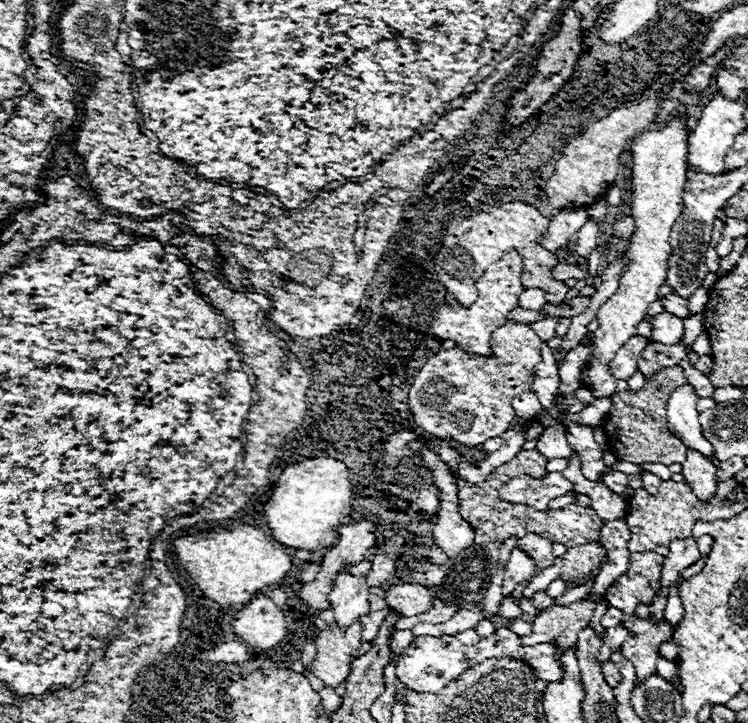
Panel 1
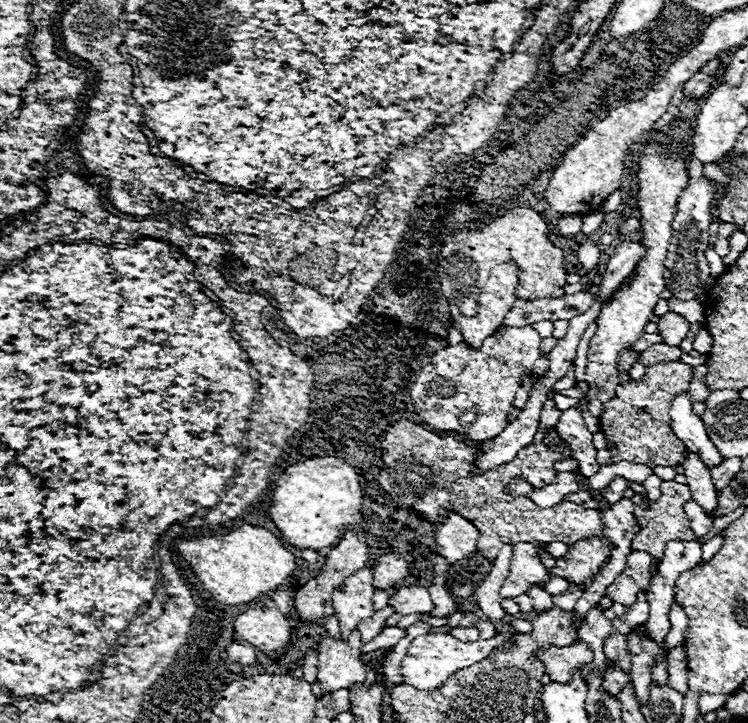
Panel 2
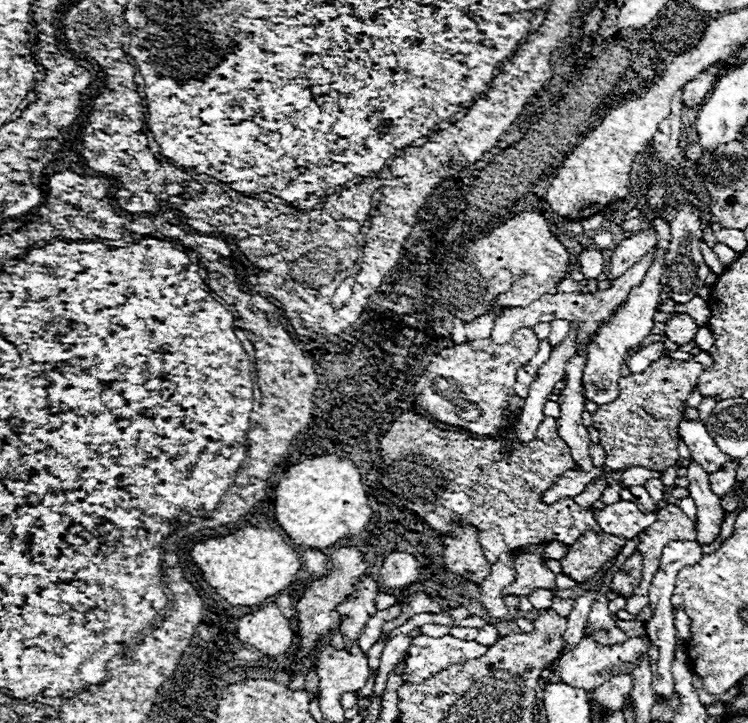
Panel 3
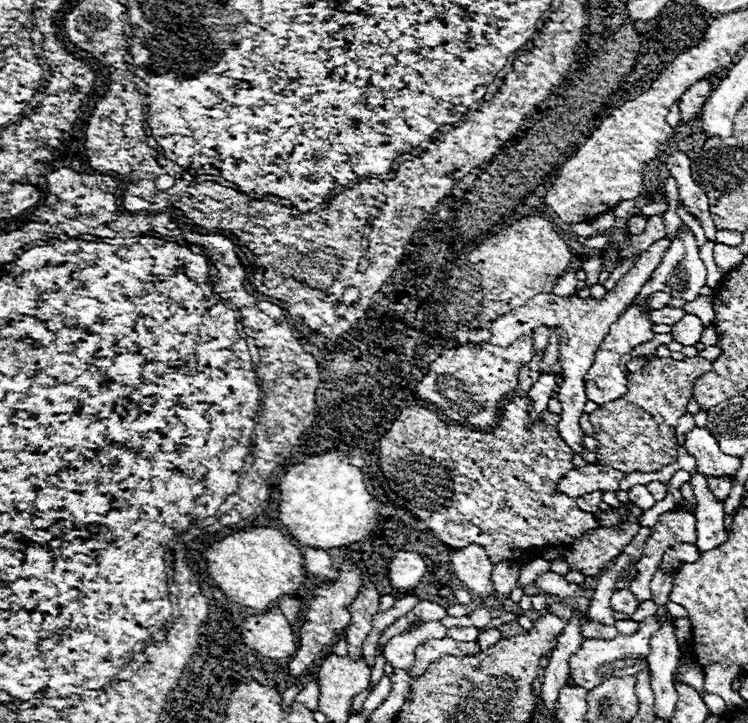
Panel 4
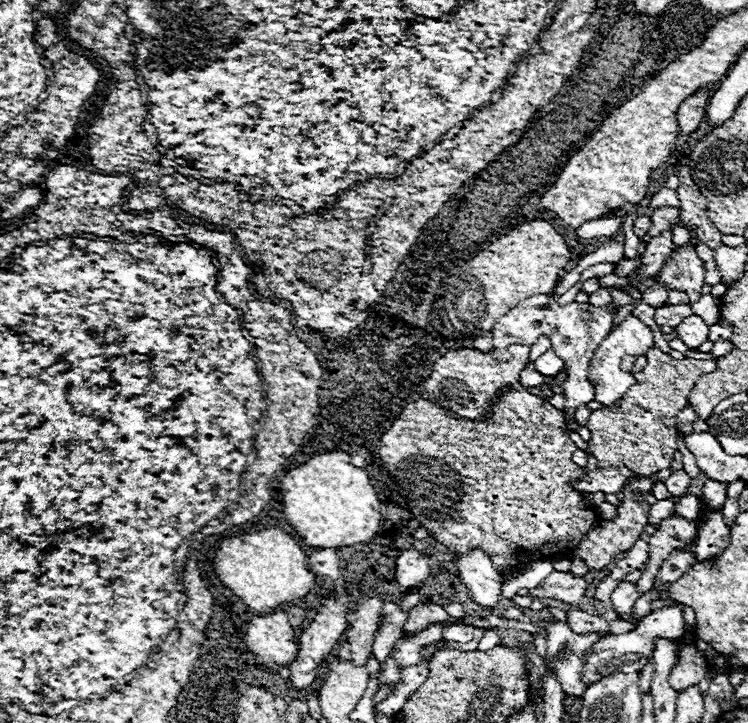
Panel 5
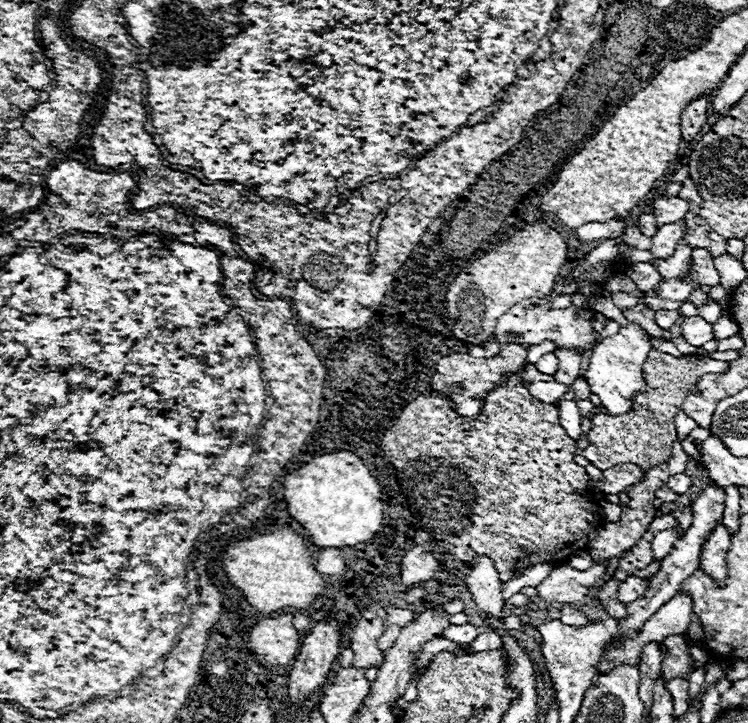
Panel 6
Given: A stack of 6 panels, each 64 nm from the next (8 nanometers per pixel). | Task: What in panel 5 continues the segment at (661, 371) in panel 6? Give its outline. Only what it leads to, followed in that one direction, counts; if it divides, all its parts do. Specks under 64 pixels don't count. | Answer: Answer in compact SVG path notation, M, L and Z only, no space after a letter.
M654 346L648 348L646 366L634 374L636 384L626 392L626 396L616 405L602 406L591 412L587 428L592 432L592 440L588 446L598 460L598 466L626 466L640 476L650 476L668 468L676 452L676 416L688 406L688 392L694 388L696 380L714 370L714 360L674 360L670 354L664 354Z

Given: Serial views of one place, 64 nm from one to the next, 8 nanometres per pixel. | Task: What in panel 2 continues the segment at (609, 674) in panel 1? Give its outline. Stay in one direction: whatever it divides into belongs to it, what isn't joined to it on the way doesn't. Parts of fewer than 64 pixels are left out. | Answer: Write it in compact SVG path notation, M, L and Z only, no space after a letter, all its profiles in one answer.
M608 666L608 670L606 670L606 674L604 674L604 690L610 694L610 696L616 696L622 688L624 688L624 684L628 682L630 678L620 670L620 668L614 668L614 666Z

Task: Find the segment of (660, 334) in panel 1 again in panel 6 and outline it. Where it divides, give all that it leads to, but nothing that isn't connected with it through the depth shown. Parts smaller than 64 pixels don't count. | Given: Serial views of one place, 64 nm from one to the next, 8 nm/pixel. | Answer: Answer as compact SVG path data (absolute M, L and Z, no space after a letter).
M700 316L686 318L686 320L682 322L682 338L684 338L688 344L700 348L702 344L706 344L708 340L714 338L712 324L708 324L708 322L706 322L704 318L700 318Z

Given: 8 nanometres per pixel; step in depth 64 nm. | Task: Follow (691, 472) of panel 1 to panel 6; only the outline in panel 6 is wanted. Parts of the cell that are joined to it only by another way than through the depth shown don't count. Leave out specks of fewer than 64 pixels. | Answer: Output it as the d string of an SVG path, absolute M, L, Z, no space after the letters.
M718 522L716 528L712 530L712 534L702 544L702 554L700 554L702 570L708 572L718 582L726 574L726 552L728 552L728 548L730 548L730 532L724 528L722 522Z

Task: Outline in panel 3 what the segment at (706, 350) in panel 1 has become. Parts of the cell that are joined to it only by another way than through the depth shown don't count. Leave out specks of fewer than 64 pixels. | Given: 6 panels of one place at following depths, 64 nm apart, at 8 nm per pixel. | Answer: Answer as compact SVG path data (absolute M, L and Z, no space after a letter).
M698 328L696 336L694 336L694 342L696 342L696 348L700 348L702 352L708 352L714 344L714 338L712 338L712 332L708 328Z

